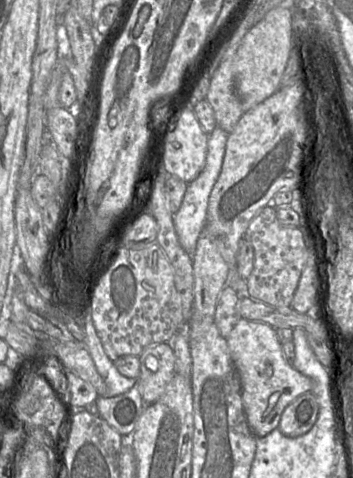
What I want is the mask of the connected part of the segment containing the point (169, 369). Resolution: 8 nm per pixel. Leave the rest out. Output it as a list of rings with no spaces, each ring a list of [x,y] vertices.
[[[171,343],[148,346],[139,356],[140,375],[137,379],[145,405],[158,401],[176,373],[175,353]]]

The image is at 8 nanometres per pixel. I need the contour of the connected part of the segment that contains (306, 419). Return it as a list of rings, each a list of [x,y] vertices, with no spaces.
[[[312,392],[298,396],[283,411],[278,429],[287,437],[298,437],[307,433],[318,417],[318,402]]]

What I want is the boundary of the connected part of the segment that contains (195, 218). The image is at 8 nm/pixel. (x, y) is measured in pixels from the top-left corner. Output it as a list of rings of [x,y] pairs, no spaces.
[[[219,126],[208,135],[205,167],[198,177],[188,183],[182,204],[174,215],[174,226],[182,248],[193,255],[198,239],[207,225],[208,203],[211,191],[220,175],[229,133]]]

